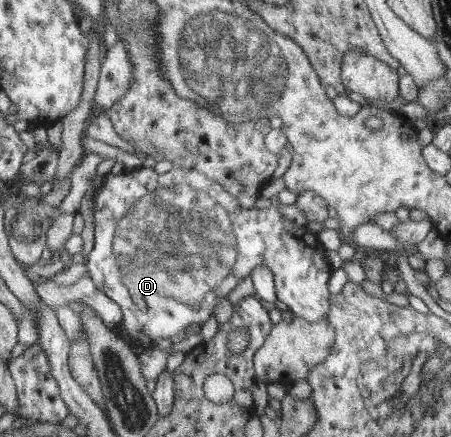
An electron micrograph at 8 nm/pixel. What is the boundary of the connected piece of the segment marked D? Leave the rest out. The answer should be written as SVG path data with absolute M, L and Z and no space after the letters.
M173 166L171 170L163 174L158 174L153 167L123 170L119 174L110 172L103 176L100 189L94 193L93 204L94 247L86 256L88 258L86 265L90 279L94 282L97 290L103 292L105 296L121 307L123 319L118 324L119 334L125 341L140 344L144 348L152 347L159 339L170 339L172 336L180 335L185 331L185 325L204 324L211 316L214 316L218 300L228 297L228 294L235 289L237 284L247 275L251 275L251 271L261 263L265 263L271 269L276 284L277 300L286 304L289 312L311 323L318 322L328 316L330 311L329 278L331 278L333 270L325 256L326 248L320 243L313 226L301 227L291 223L279 213L277 208L273 208L269 198L265 199L260 196L253 208L245 209L233 194L229 190L225 190L216 180L210 179L197 170Z

